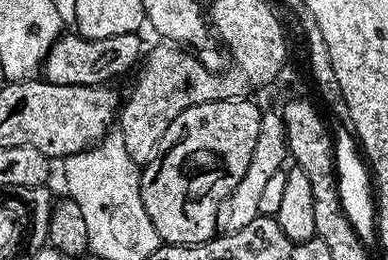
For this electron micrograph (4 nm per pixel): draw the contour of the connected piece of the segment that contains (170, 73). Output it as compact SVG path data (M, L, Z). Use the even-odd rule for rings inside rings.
M167 41L157 42L152 52L145 54L140 76L118 111L118 130L126 145L126 153L138 165L149 163L157 154L160 138L168 132L169 125L178 113L182 113L195 103L207 103L209 99L227 99L228 79L224 75L211 75L195 59L191 50Z

